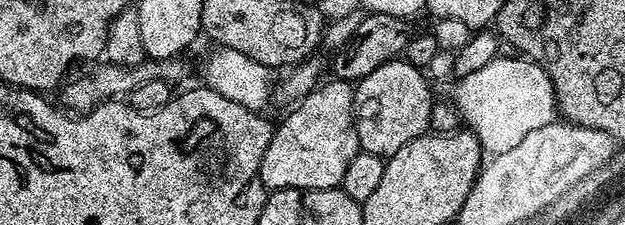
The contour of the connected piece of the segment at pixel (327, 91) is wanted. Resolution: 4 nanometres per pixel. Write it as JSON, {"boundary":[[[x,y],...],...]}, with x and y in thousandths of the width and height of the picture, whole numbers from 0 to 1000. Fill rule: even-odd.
{"boundary":[[[544,356],[522,360],[501,400],[467,476],[469,489],[450,542],[450,564],[435,582],[424,684],[418,702],[418,813],[426,849],[446,836],[472,836],[478,849],[541,840],[549,800],[549,764],[555,764],[555,729],[568,711],[571,671],[578,662],[571,618],[571,573],[565,547],[566,387]]]}

